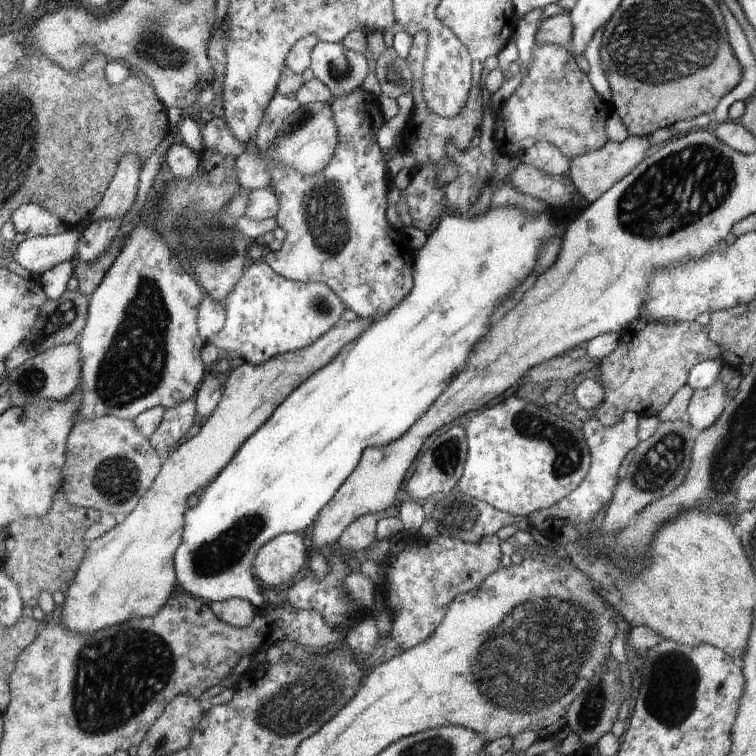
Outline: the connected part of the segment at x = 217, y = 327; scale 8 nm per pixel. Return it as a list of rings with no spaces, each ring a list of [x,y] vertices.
[[[204,291],[202,302],[198,304],[197,330],[200,338],[210,343],[212,338],[224,328],[226,322],[226,308],[220,306],[214,298]]]

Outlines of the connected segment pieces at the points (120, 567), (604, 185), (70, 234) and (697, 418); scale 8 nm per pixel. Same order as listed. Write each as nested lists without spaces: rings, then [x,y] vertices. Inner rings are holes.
[[[363,317],[339,322],[307,348],[278,354],[264,364],[245,363],[232,368],[220,403],[200,432],[169,453],[152,487],[126,519],[88,544],[77,574],[63,594],[64,604],[53,617],[70,632],[84,636],[133,619],[156,616],[177,585],[174,556],[182,544],[188,498],[200,494],[226,468],[238,448],[300,384],[332,362],[348,342],[358,339],[374,322],[374,318]]]
[[[628,136],[622,143],[608,142],[604,148],[588,152],[584,156],[576,156],[569,160],[570,168],[567,176],[574,184],[577,192],[589,203],[592,204],[605,194],[612,186],[615,186],[626,174],[640,162],[643,162],[654,149],[649,143],[648,136]]]
[[[68,229],[60,235],[29,237],[17,247],[10,247],[7,259],[19,264],[30,274],[42,275],[65,261],[74,260],[79,234]]]
[[[725,366],[716,384],[708,390],[696,390],[688,404],[688,424],[699,433],[710,428],[724,411],[728,383],[740,373],[739,369]]]

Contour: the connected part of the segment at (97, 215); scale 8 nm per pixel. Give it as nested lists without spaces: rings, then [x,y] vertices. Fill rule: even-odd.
[[[124,154],[102,201],[92,212],[91,222],[120,218],[122,214],[127,214],[131,210],[136,202],[142,166],[142,160],[136,154]]]

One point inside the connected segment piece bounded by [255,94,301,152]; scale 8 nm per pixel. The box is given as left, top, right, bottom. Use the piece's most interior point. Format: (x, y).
(280, 107)

